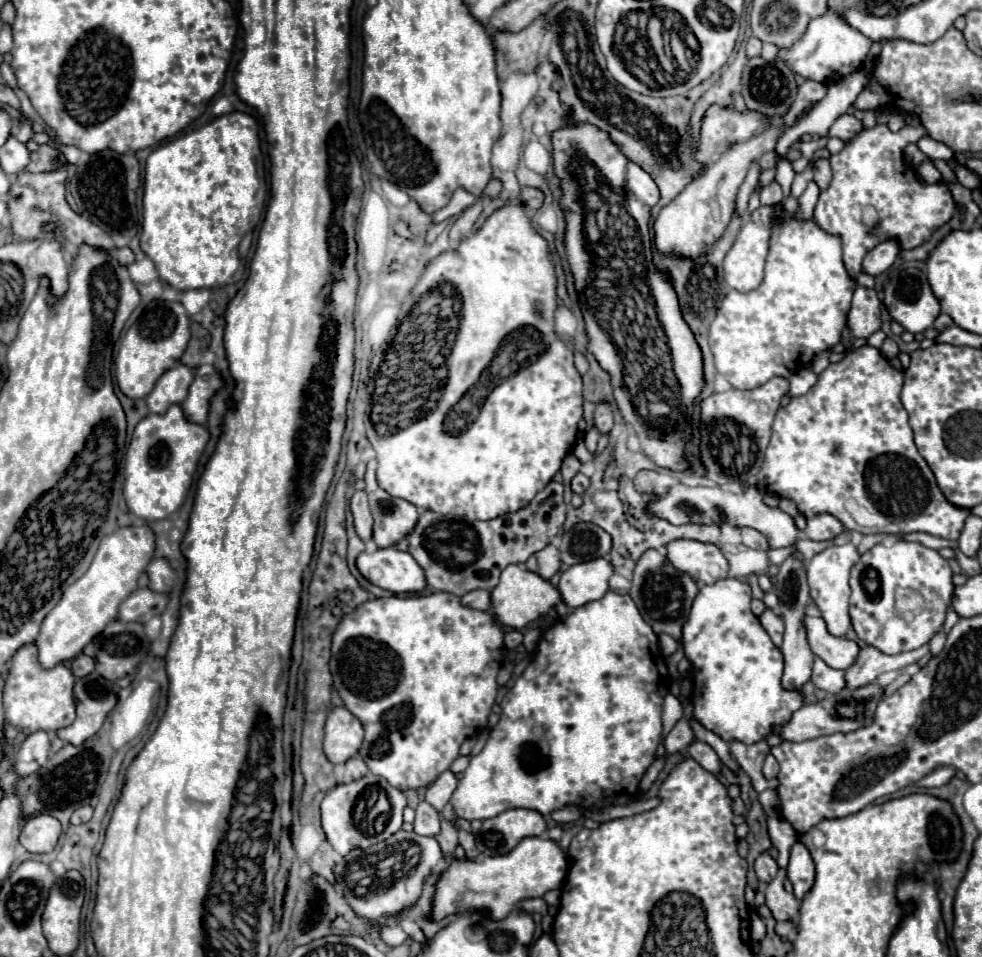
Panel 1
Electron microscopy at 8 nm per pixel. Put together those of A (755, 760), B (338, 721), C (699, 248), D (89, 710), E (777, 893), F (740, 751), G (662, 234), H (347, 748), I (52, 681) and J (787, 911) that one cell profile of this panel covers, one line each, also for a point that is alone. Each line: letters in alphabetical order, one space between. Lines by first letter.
A F
B H
C G
D
E J
I

